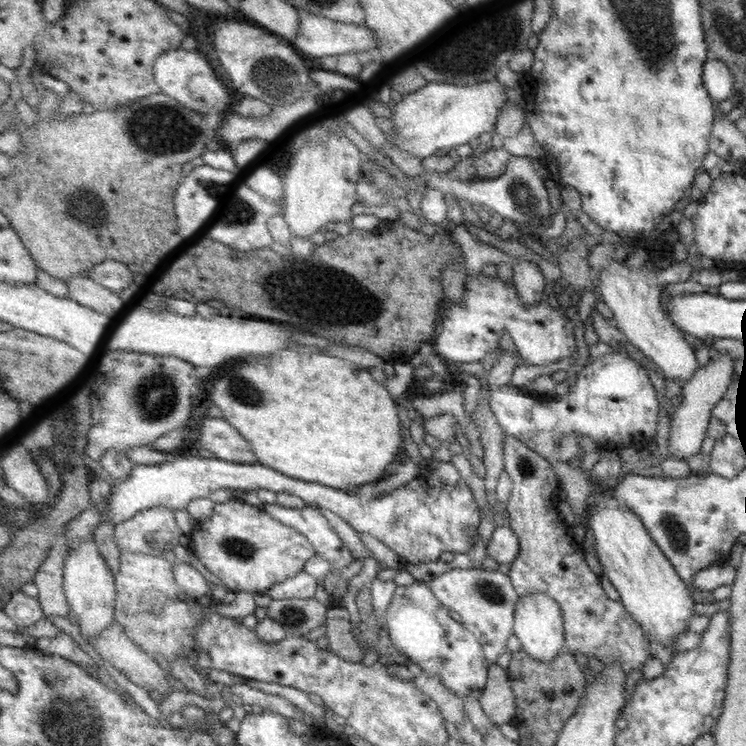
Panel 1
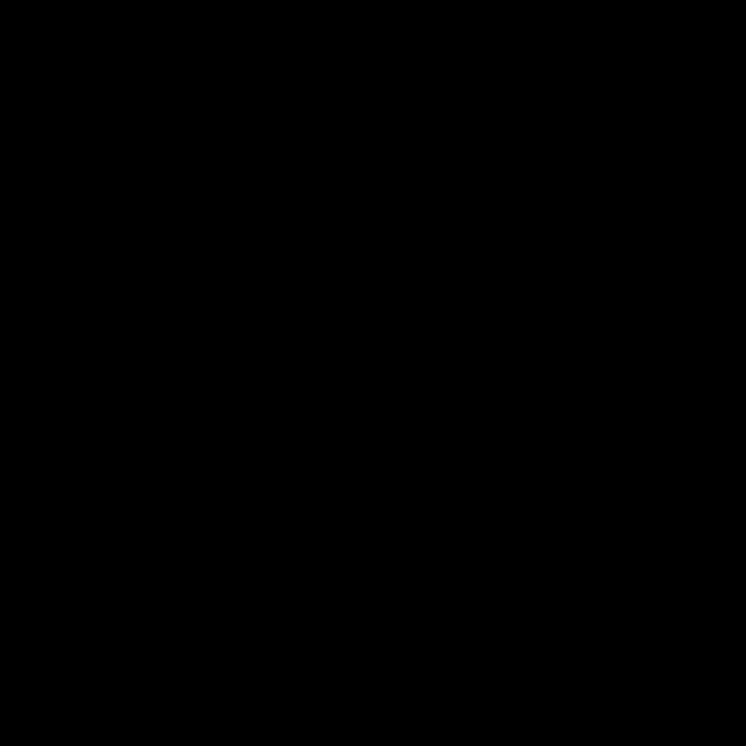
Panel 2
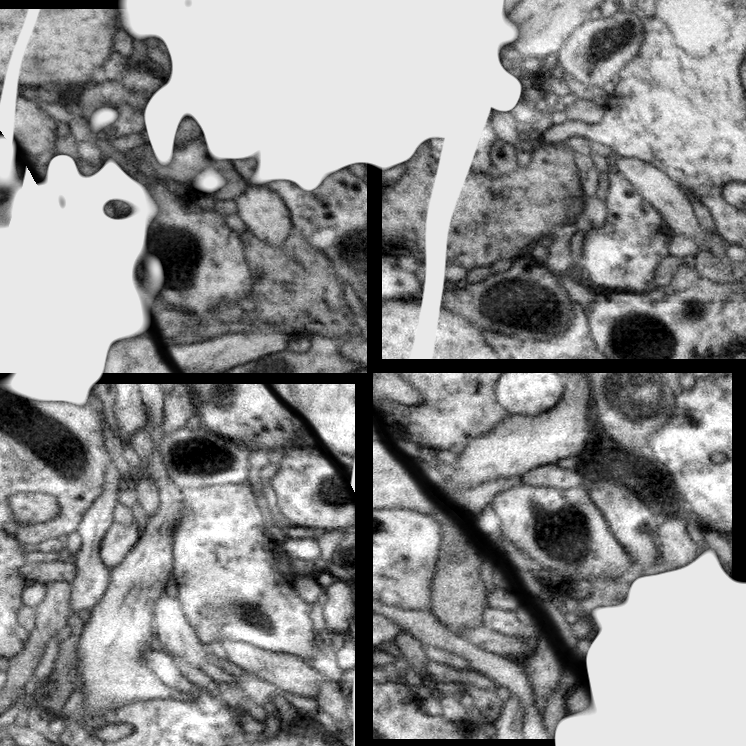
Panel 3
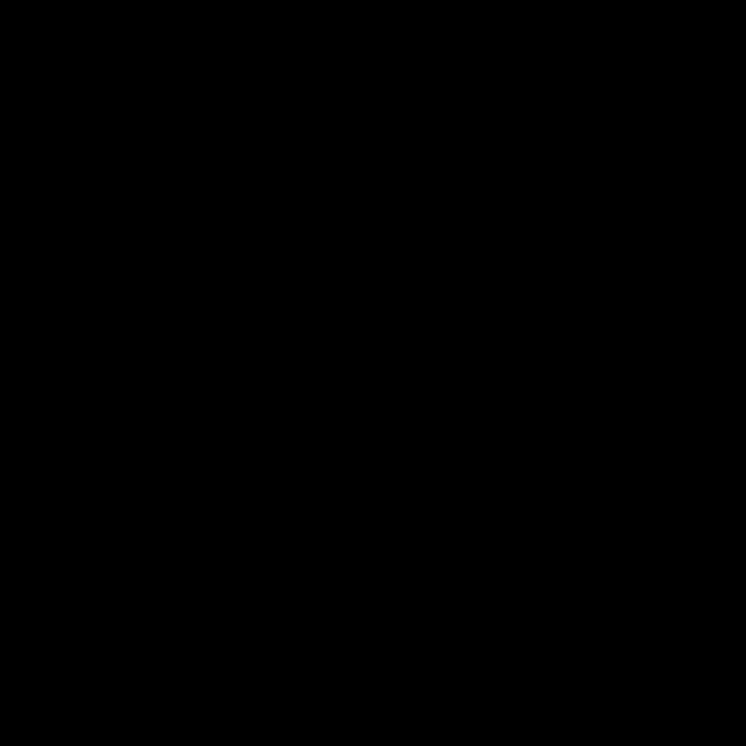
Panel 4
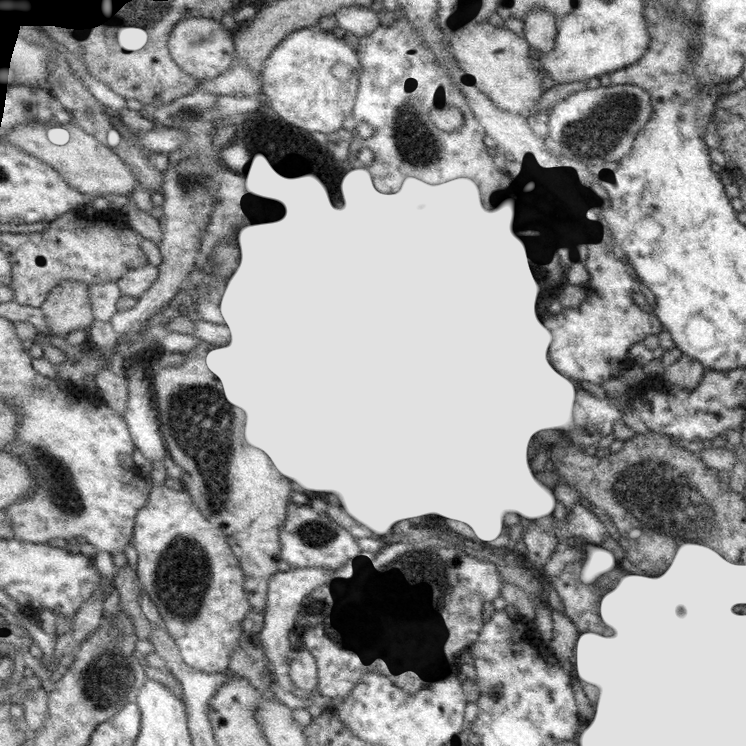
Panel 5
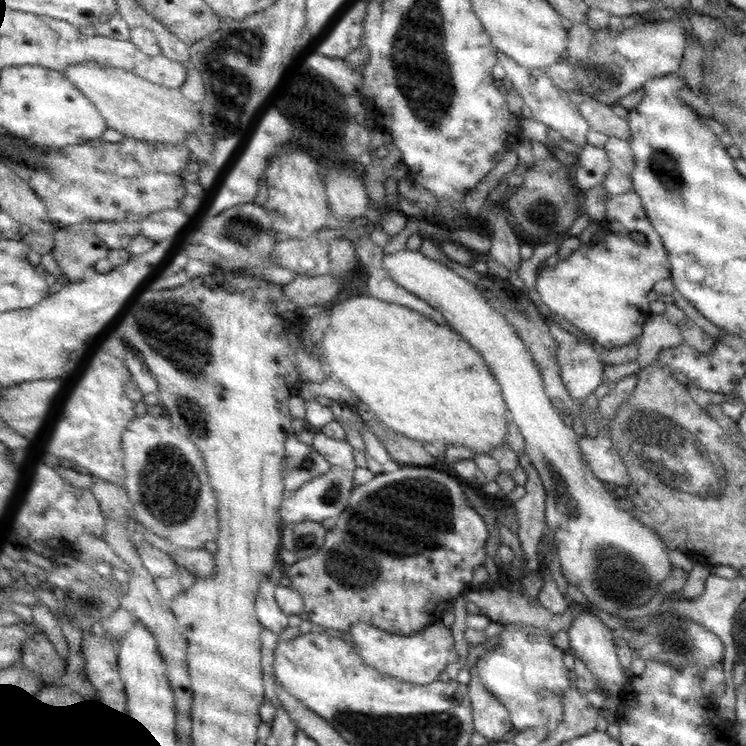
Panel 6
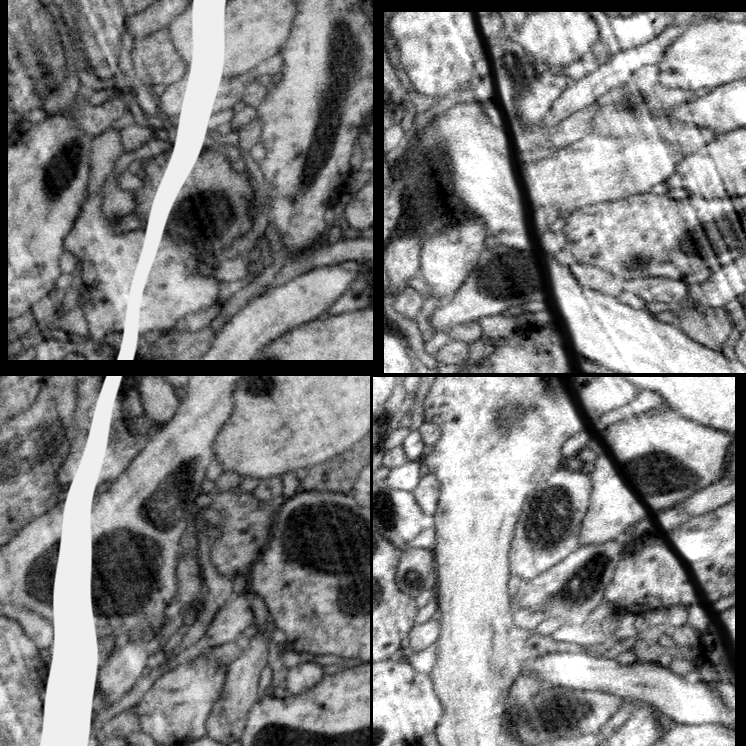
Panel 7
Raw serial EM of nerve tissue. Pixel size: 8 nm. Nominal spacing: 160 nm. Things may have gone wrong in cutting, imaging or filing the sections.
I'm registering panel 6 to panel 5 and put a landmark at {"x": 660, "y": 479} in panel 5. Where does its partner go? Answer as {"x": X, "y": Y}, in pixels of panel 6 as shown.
{"x": 657, "y": 424}

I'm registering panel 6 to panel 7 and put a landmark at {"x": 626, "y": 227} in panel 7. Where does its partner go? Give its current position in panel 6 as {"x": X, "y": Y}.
{"x": 142, "y": 173}

